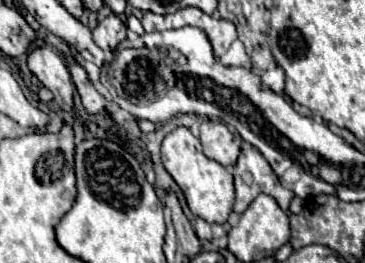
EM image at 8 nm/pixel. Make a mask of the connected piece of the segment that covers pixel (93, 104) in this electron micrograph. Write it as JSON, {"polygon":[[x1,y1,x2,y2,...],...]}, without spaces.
{"polygon":[[67,57,67,67,69,67,69,73,71,73,71,79,75,81,77,85,77,91,81,95,81,101,85,105,85,109,89,113,103,113,103,111,109,111,109,105,105,101,105,97,97,91,97,87,91,83,87,71,77,63,73,61,71,57]]}

